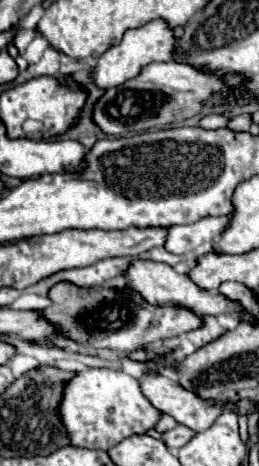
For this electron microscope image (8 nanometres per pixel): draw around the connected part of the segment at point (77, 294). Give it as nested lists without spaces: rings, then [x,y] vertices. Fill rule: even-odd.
[[[57,282],[49,288],[49,300],[53,302],[41,310],[41,318],[51,322],[59,338],[71,340],[81,348],[113,350],[117,354],[129,354],[137,348],[165,340],[171,336],[185,334],[199,328],[203,322],[187,308],[179,306],[153,306],[139,292],[131,288],[79,288],[71,282]],[[153,322],[157,322],[153,326]]]

